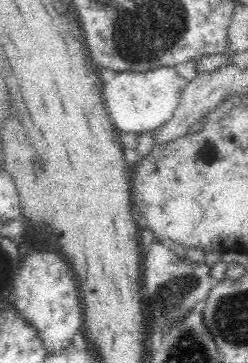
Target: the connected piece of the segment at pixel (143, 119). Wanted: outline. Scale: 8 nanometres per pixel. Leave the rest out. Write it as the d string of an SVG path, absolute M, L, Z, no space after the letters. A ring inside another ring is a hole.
M159 67L155 70L143 71L135 74L131 71L117 73L108 82L101 83L101 94L107 115L118 132L137 134L145 132L155 132L171 120L175 110L177 110L182 98L183 89L187 86L187 81L181 78L176 67Z

